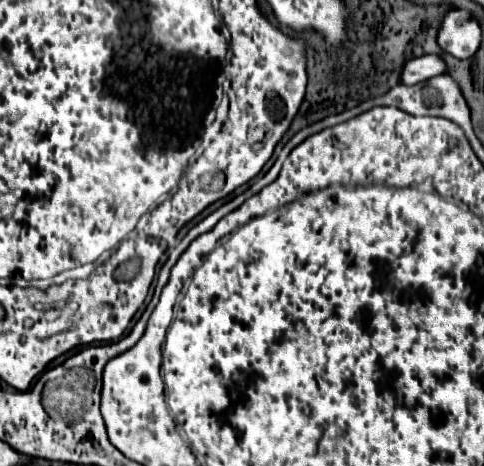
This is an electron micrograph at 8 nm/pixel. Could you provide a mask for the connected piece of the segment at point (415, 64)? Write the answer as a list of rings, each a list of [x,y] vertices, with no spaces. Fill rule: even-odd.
[[[425,54],[419,58],[413,58],[405,64],[403,74],[401,74],[401,84],[419,84],[429,78],[435,78],[439,74],[447,72],[447,64],[441,56],[435,54]]]

